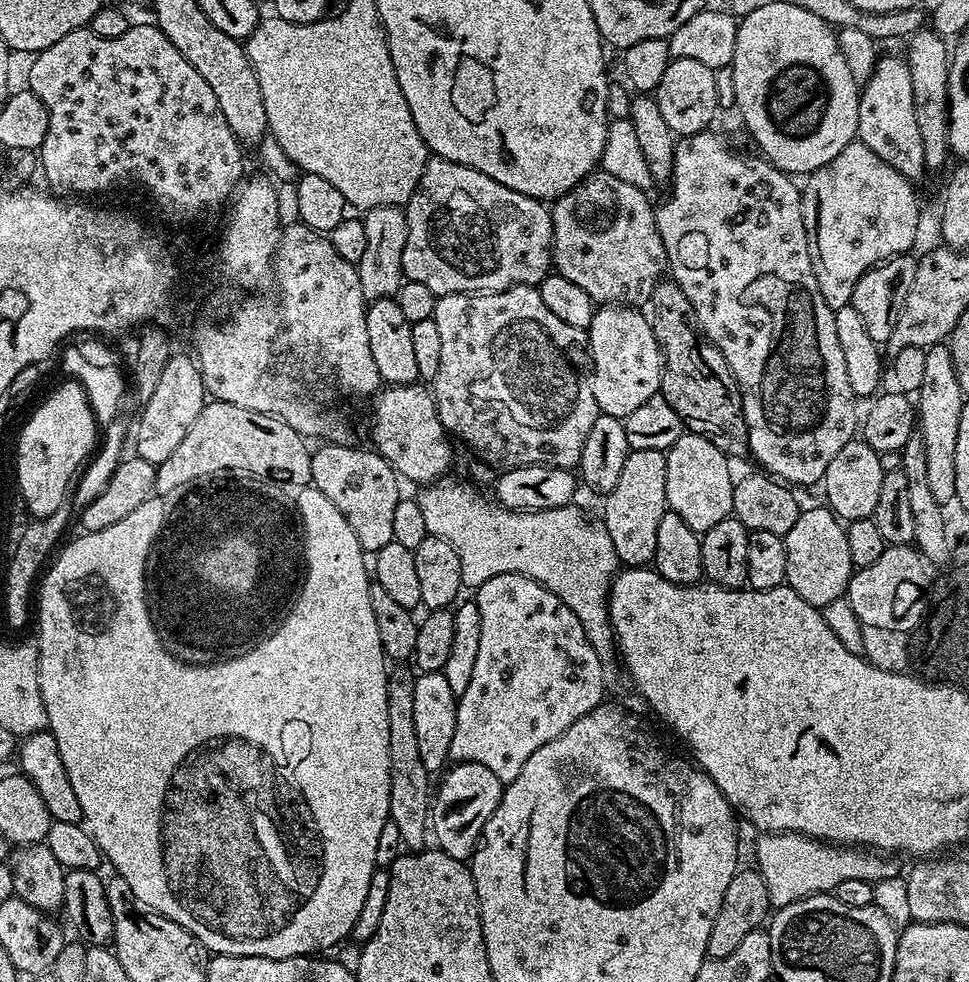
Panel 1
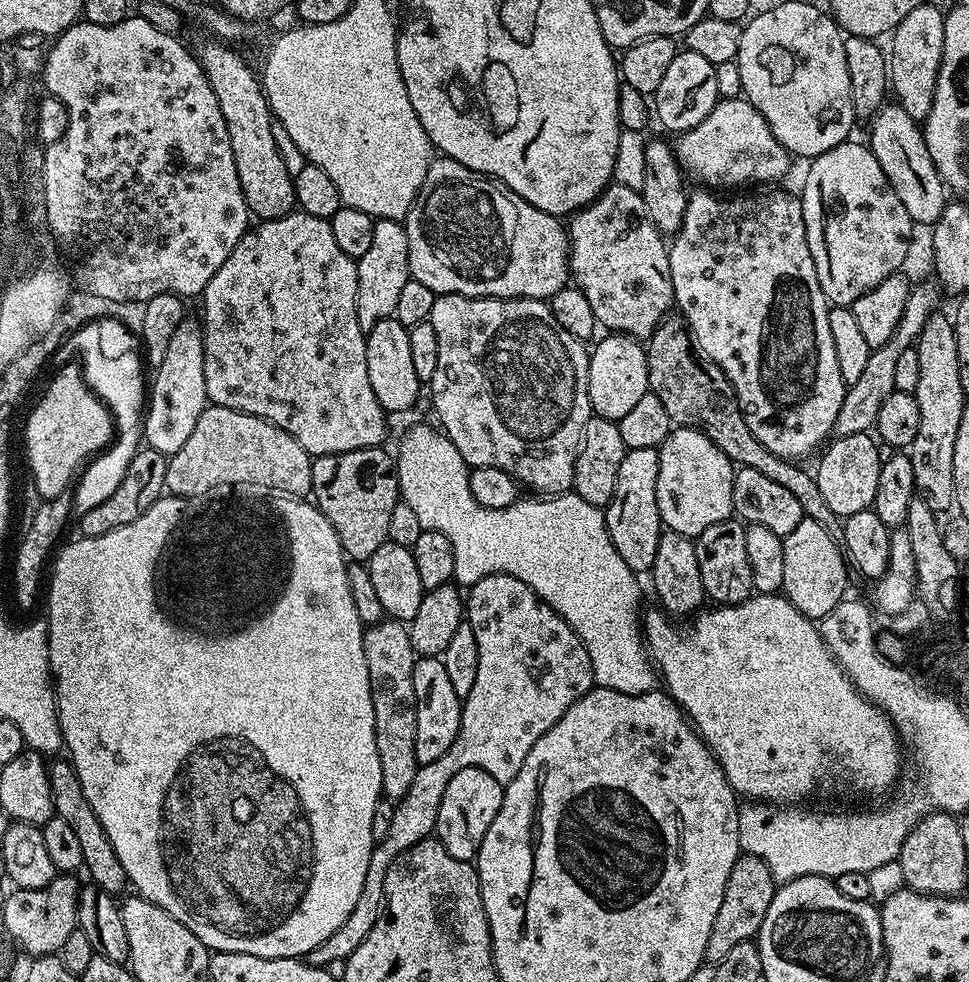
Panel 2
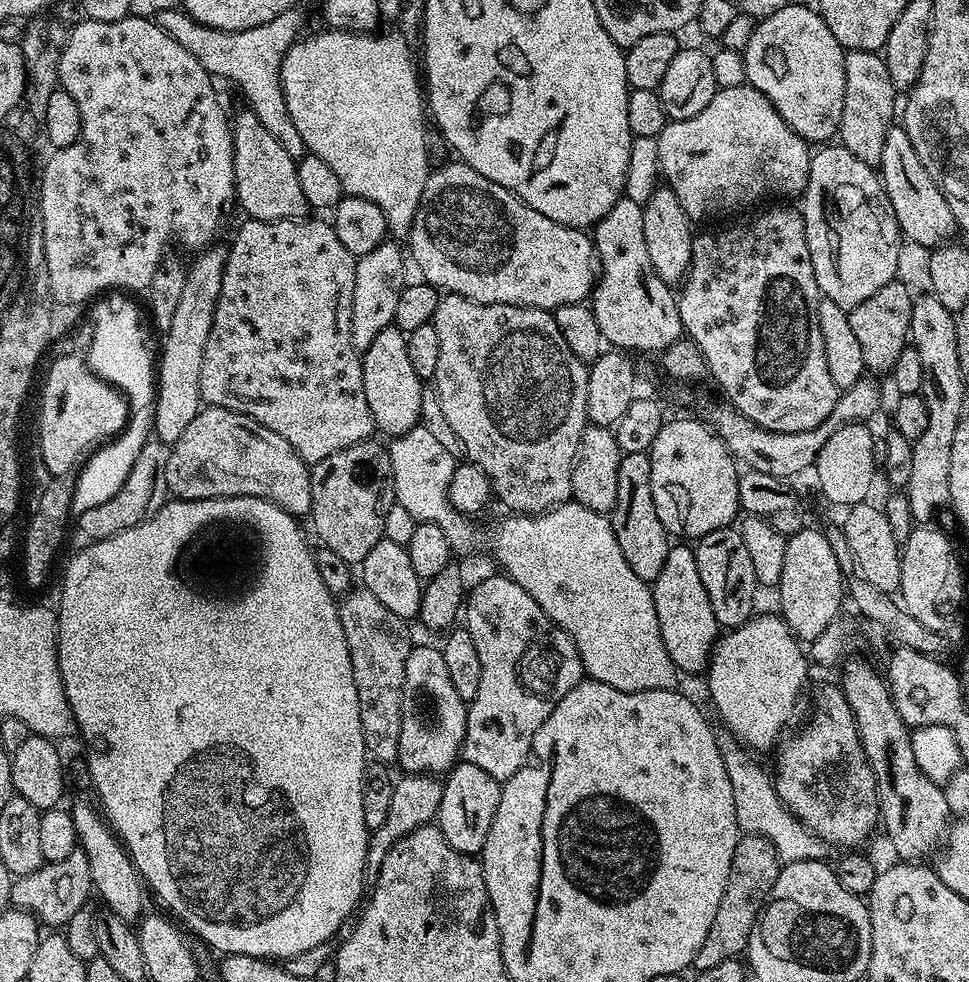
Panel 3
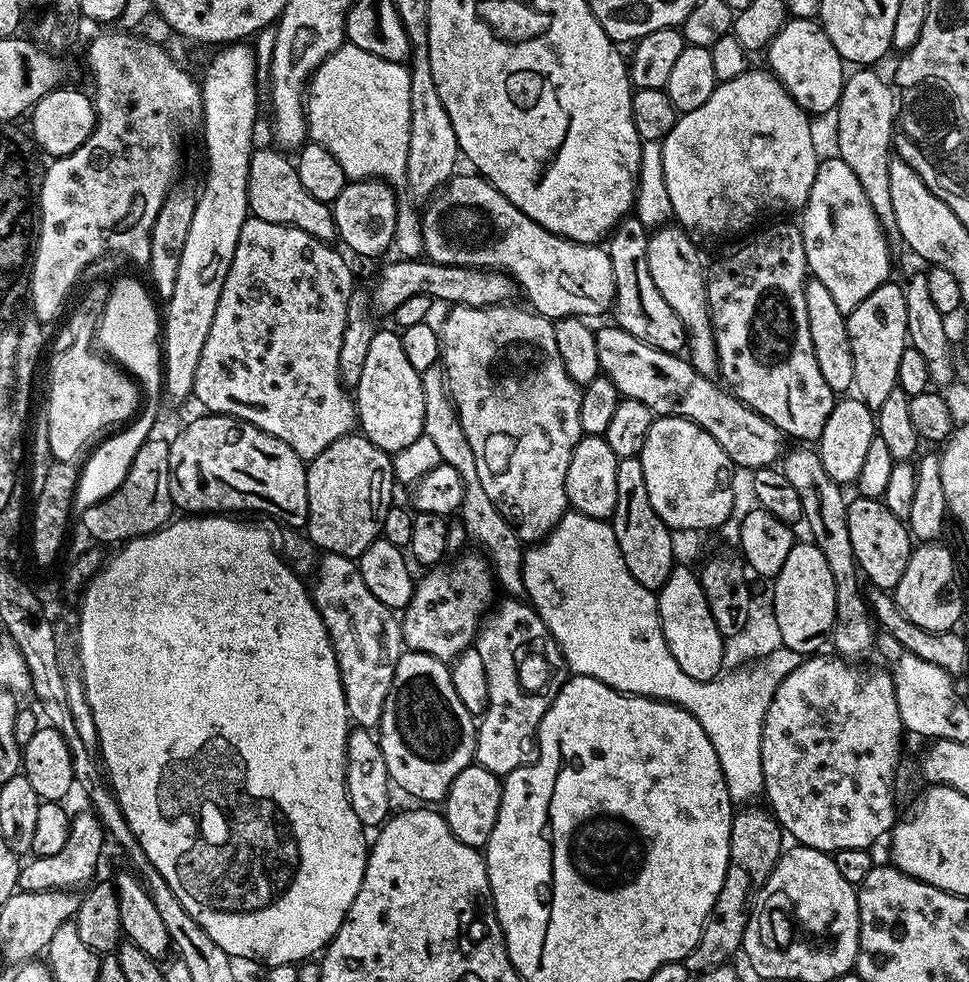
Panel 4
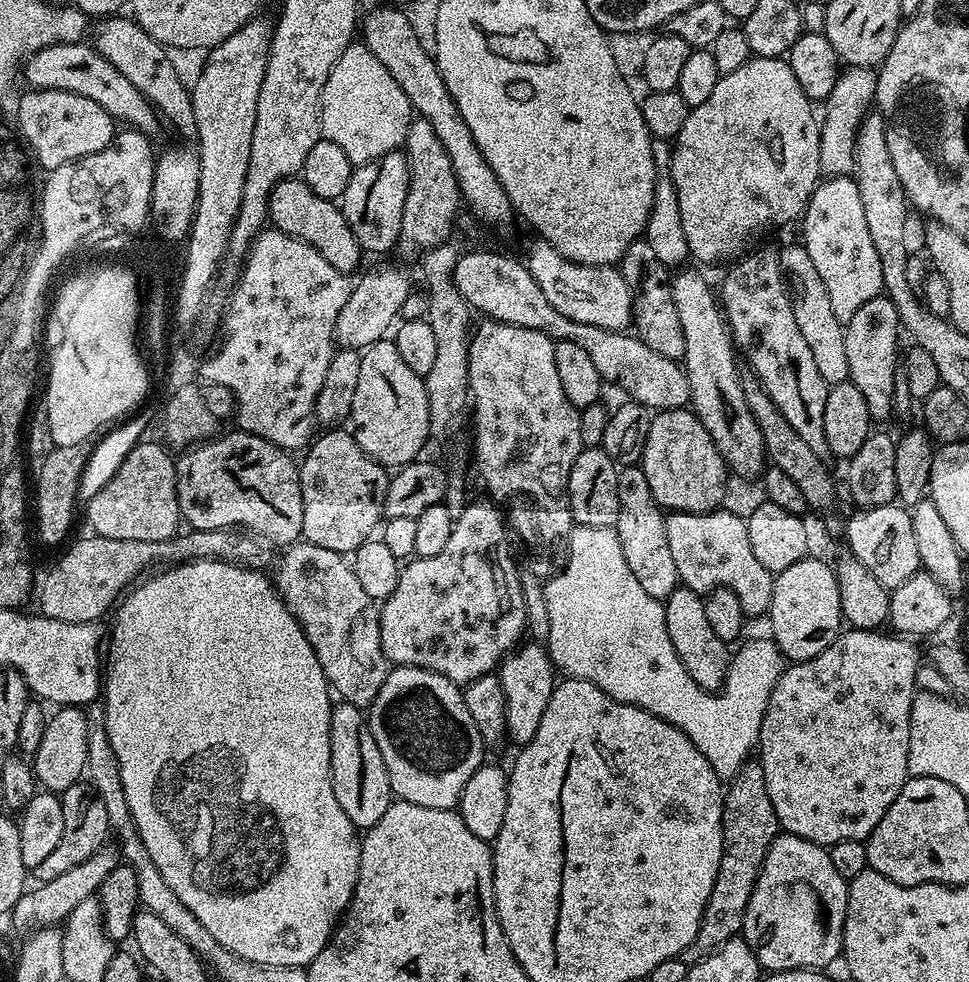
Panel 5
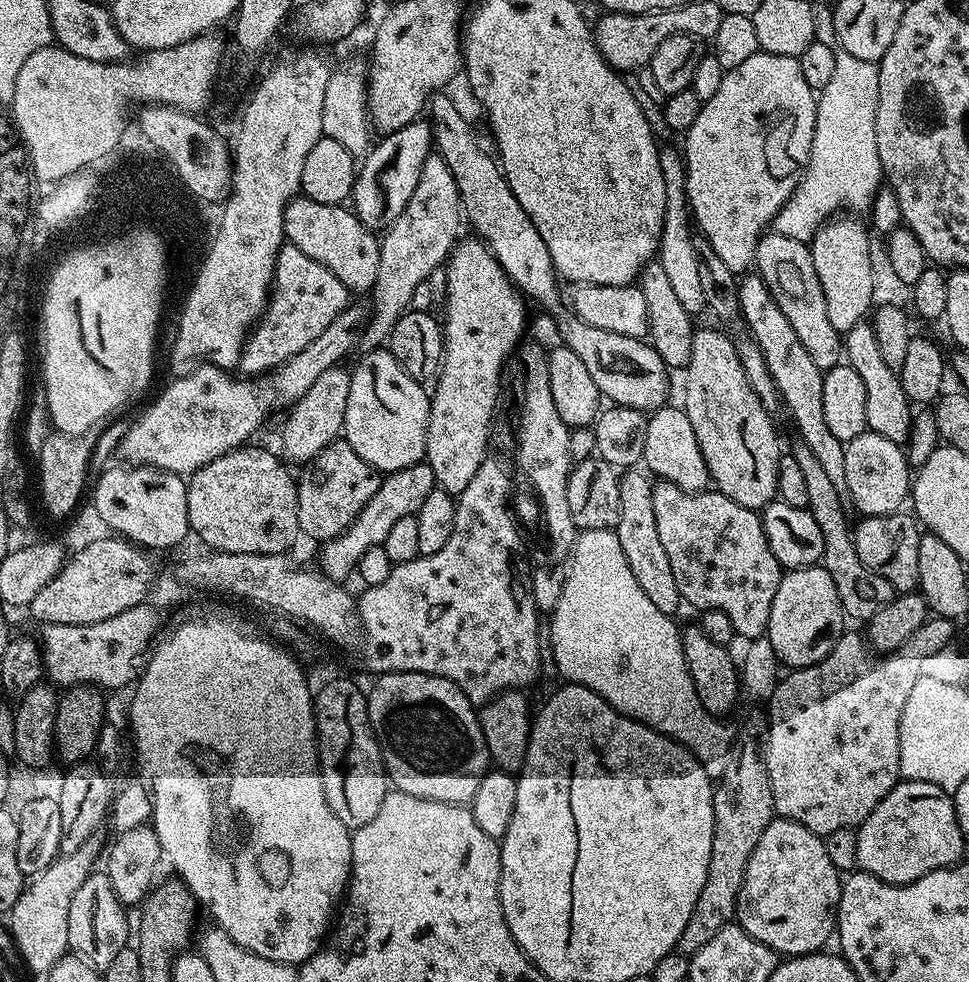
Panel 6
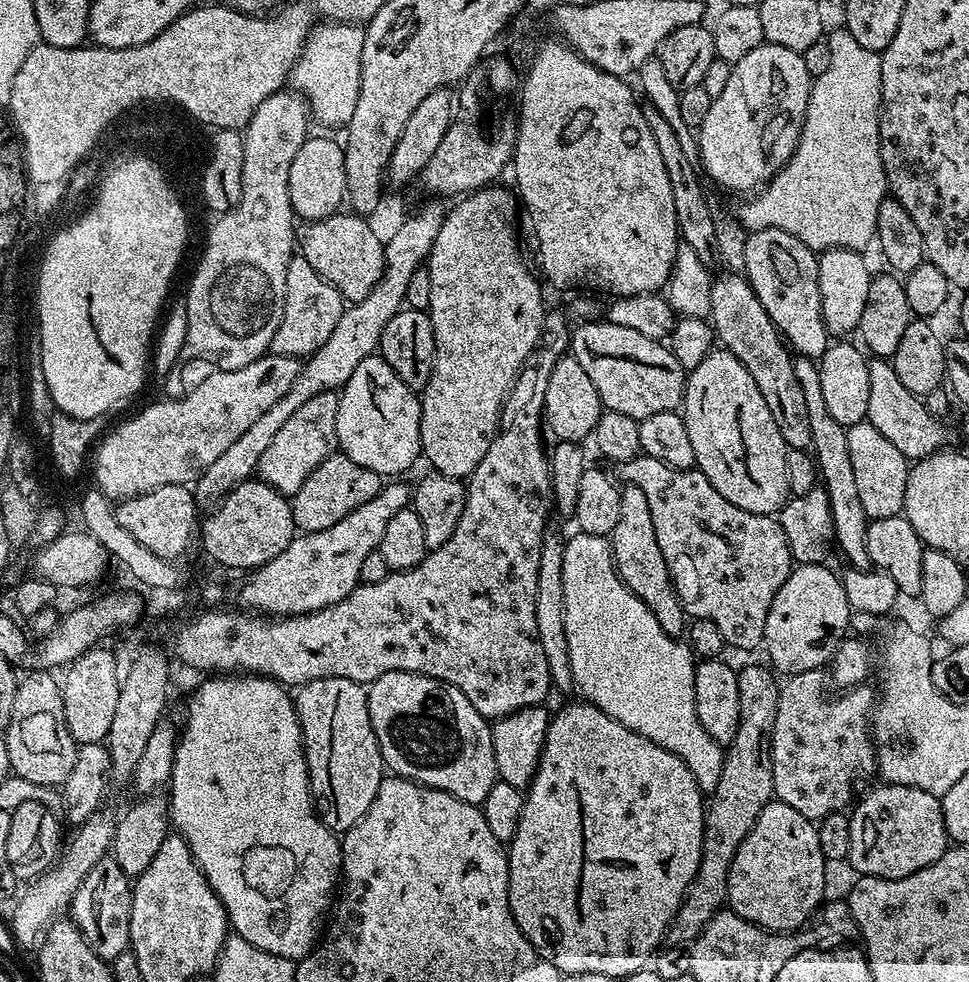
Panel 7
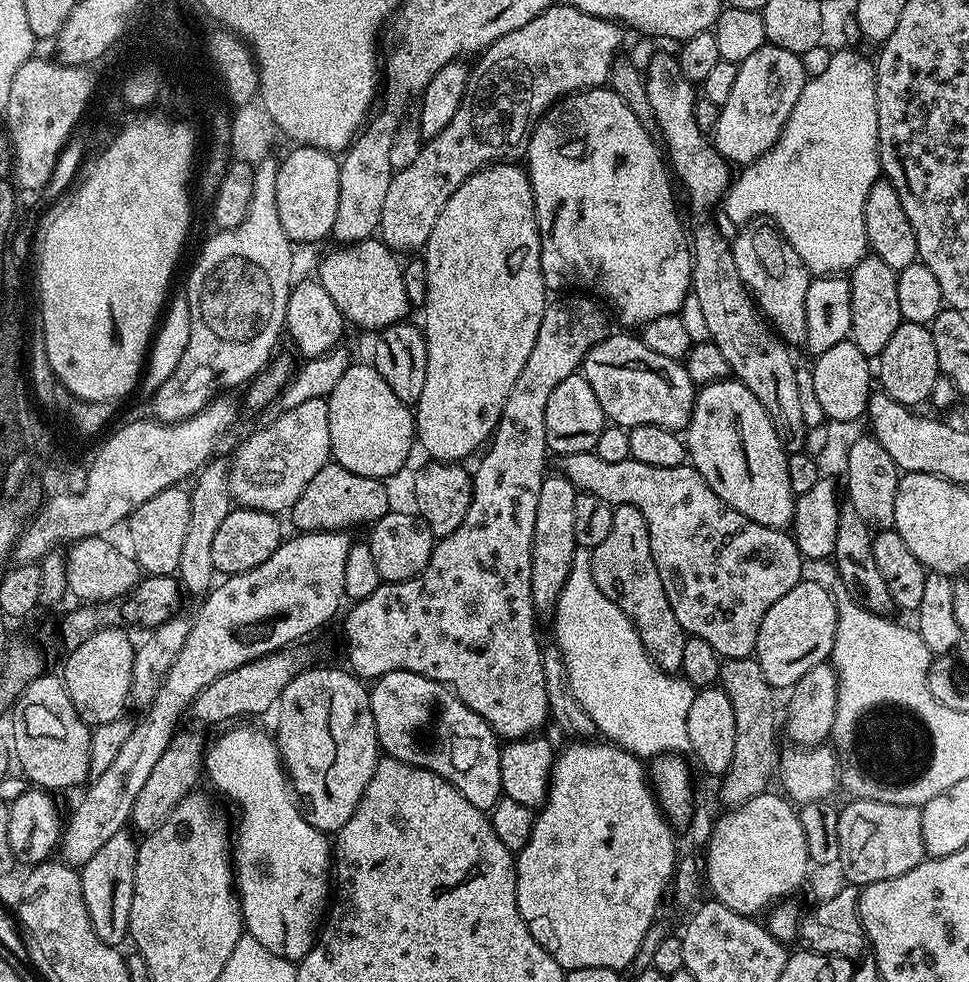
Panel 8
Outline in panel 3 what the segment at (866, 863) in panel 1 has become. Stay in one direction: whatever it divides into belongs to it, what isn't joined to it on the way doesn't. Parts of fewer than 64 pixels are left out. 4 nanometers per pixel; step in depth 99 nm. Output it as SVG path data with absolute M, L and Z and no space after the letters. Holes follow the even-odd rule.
M731 735L719 737L722 762L726 762L726 774L730 774L730 790L734 790L734 814L741 833L750 836L764 836L774 846L781 861L824 860L829 845L819 840L778 798L771 775L760 769L755 755Z

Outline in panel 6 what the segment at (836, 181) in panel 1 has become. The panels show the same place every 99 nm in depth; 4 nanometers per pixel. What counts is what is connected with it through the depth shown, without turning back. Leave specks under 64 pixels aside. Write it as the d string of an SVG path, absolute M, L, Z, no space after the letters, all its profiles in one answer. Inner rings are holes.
M829 219L827 224L817 230L810 241L814 270L818 270L818 282L822 286L822 294L826 294L826 314L830 314L830 322L834 330L847 334L854 326L858 326L873 311L871 291L873 279L870 270L870 236L864 233L859 219Z

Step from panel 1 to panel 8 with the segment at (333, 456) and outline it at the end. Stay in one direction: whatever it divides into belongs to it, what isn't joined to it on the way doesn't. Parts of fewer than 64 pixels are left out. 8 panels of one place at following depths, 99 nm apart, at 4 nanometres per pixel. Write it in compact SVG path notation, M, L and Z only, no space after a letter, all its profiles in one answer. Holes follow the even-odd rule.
M329 462L310 478L306 490L290 509L292 524L300 532L338 532L351 529L351 524L366 520L378 521L389 512L388 489L383 479L366 474L356 474L346 466Z

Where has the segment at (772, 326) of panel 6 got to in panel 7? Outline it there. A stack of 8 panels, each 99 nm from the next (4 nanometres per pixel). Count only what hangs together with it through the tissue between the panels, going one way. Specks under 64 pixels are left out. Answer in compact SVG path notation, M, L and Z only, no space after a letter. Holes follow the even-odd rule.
M800 358L793 363L793 372L798 386L802 388L802 398L806 400L806 414L810 414L811 451L814 453L824 493L828 495L830 502L835 547L838 552L840 548L841 554L848 559L847 563L851 567L871 569L870 554L866 554L866 530L870 519L862 508L861 499L858 498L845 425L834 422L834 418L830 418L830 410L826 410L826 398L822 395L819 367L811 360Z

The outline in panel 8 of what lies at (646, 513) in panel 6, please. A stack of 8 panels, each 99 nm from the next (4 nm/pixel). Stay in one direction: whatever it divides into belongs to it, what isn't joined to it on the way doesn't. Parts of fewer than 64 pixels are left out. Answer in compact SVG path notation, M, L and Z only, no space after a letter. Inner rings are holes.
M618 504L612 510L610 534L592 552L594 582L614 600L619 608L636 624L646 650L665 670L676 670L683 665L682 650L686 633L670 610L670 598L662 586L654 554L650 550L650 534L642 510L629 504Z

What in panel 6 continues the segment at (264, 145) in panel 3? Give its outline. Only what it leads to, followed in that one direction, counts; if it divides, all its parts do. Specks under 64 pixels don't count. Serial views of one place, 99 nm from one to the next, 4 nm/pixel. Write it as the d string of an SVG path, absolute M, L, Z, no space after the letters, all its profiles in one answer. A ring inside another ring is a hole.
M297 195L288 203L284 211L284 239L287 243L298 246L298 250L302 250L302 254L314 258L314 262L322 262L322 266L326 266L326 270L330 270L330 274L334 274L334 278L338 278L338 282L342 282L342 286L346 286L349 293L371 293L375 289L378 278L380 240L373 229L367 228L356 217L356 213L351 207L344 204L323 204L314 202L309 196Z

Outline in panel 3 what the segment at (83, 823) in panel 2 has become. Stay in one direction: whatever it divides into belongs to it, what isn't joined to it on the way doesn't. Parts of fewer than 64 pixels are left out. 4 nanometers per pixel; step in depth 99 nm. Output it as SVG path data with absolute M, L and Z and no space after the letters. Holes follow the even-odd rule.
M80 800L76 805L71 805L70 811L74 818L79 851L84 852L86 860L90 862L90 878L95 895L97 897L100 895L100 900L104 903L103 907L118 918L129 922L139 921L145 911L143 908L146 885L107 819L95 807L93 808L86 801Z

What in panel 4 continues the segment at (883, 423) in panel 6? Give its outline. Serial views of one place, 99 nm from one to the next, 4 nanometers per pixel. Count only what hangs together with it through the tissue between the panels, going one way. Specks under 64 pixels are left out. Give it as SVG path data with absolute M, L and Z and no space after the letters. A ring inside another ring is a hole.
M889 282L878 286L874 294L869 294L859 306L847 313L850 334L850 354L854 354L855 395L867 408L877 410L894 390L898 378L898 361L905 348L909 347L906 326L906 294L898 283Z

